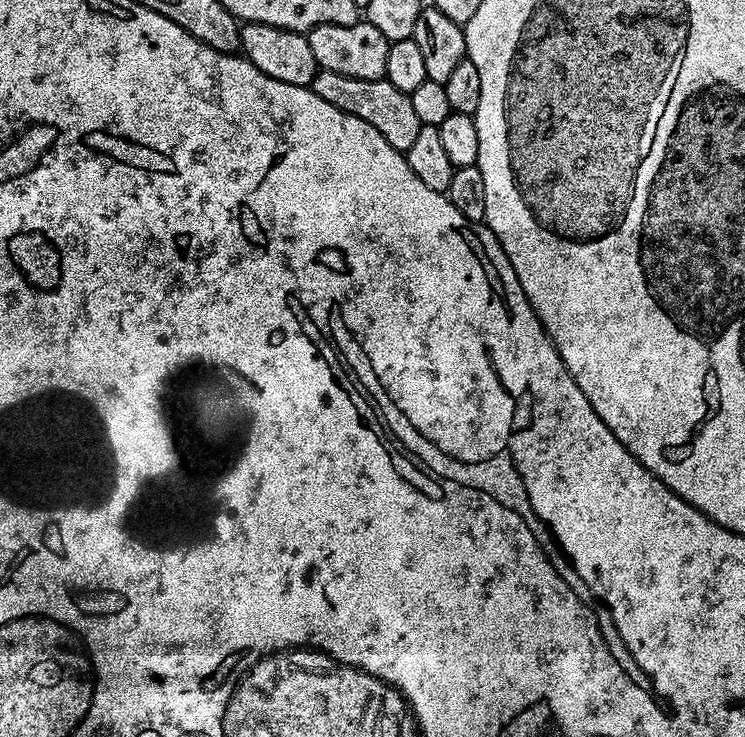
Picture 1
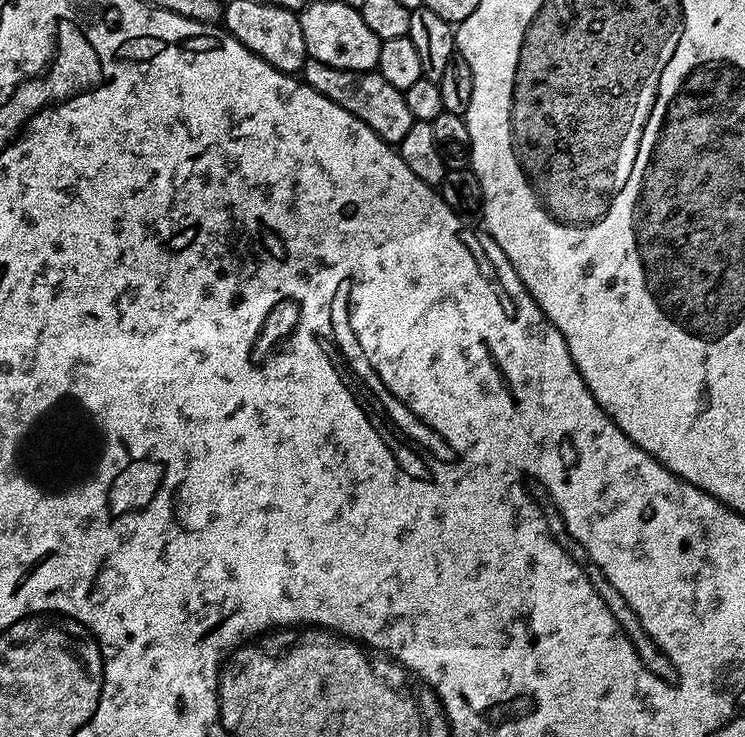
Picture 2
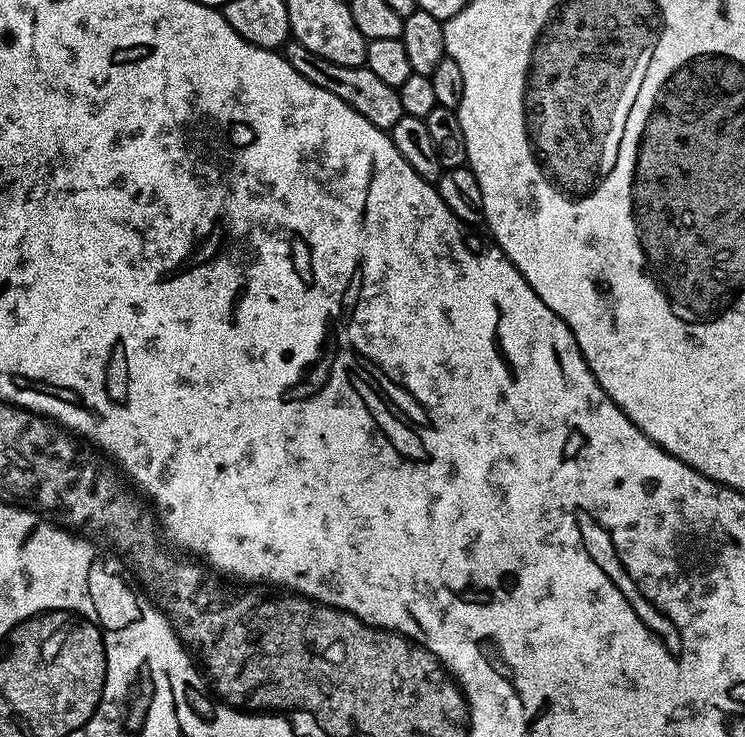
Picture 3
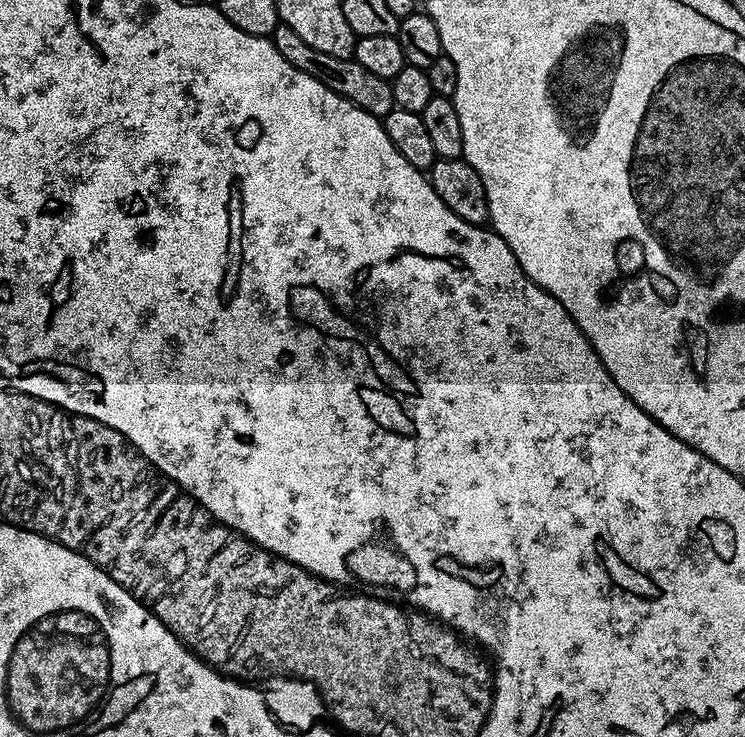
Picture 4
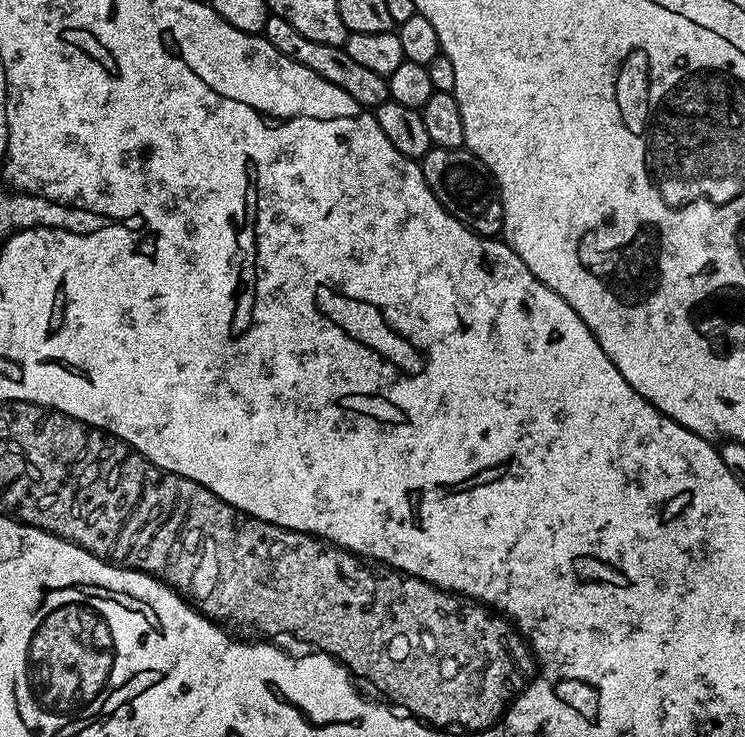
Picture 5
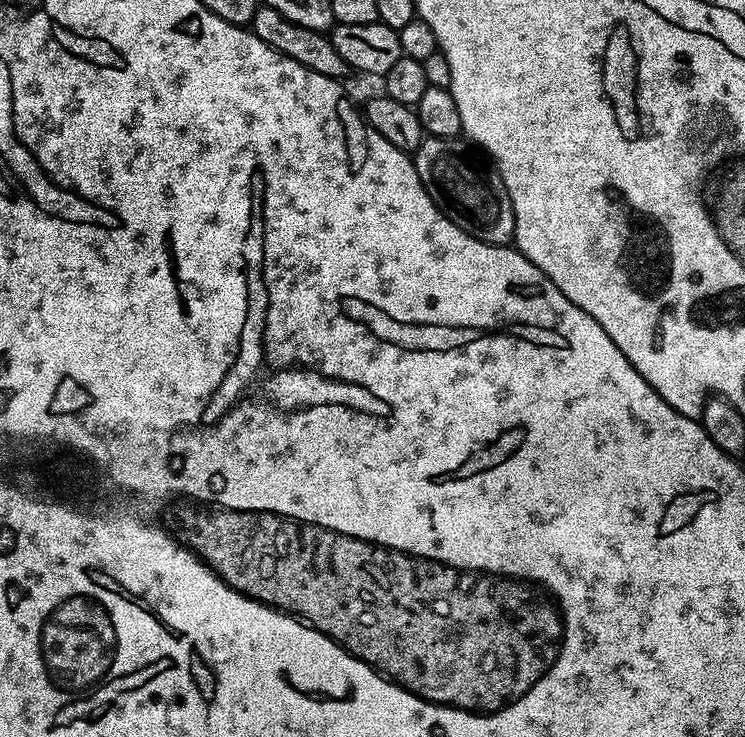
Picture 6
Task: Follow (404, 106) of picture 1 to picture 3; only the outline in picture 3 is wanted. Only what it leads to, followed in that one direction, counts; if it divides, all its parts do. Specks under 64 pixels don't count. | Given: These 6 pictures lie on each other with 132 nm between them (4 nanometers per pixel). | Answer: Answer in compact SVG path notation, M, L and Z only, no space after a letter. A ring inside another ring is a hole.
M295 42L285 44L282 54L288 59L290 66L294 66L294 70L298 70L302 78L306 78L306 82L314 82L314 86L322 86L322 90L330 90L330 94L338 94L338 98L342 98L346 106L358 110L358 114L362 114L366 122L385 130L391 130L394 122L398 122L398 118L405 116L399 91L386 86L382 78L374 75L374 70L366 66L362 68L338 66L338 62L330 62L330 58L321 58L320 55L306 50L306 46Z

